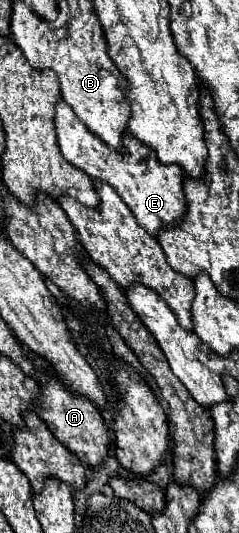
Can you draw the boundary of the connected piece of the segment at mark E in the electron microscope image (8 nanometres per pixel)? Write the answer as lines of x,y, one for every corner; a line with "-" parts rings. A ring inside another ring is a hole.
59,99
55,107
55,131
63,157
77,169
85,171
91,179
107,181
121,195
125,205
133,211
137,223
145,227
147,233
155,235
161,227
169,227
183,217
187,203
183,197
183,169
179,165
163,165
151,147
137,141
127,131
121,139
125,145
121,151
109,147
95,133
91,133
85,123
79,121
79,117
63,99

